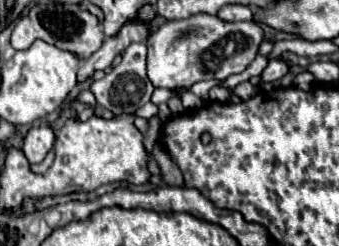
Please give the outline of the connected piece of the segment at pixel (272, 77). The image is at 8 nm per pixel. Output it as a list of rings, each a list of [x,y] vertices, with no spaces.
[[[279,59],[279,61],[269,61],[269,65],[267,65],[265,71],[261,73],[261,79],[263,79],[263,83],[269,83],[269,81],[277,81],[277,79],[285,77],[287,73],[289,73],[289,65],[287,65],[283,59]]]

